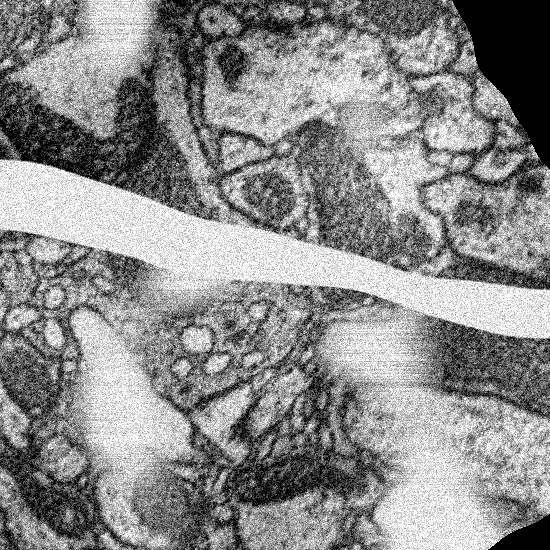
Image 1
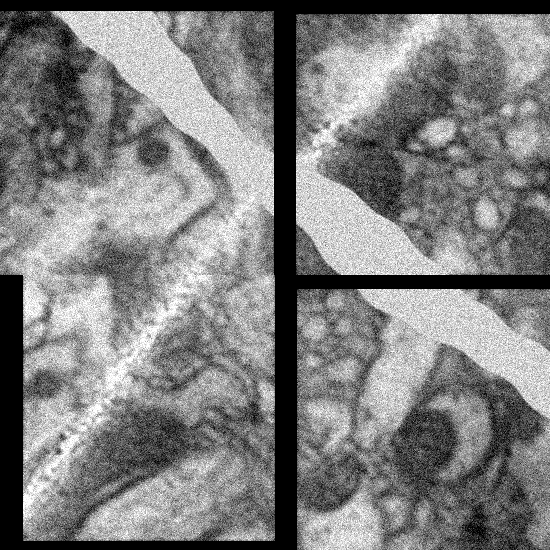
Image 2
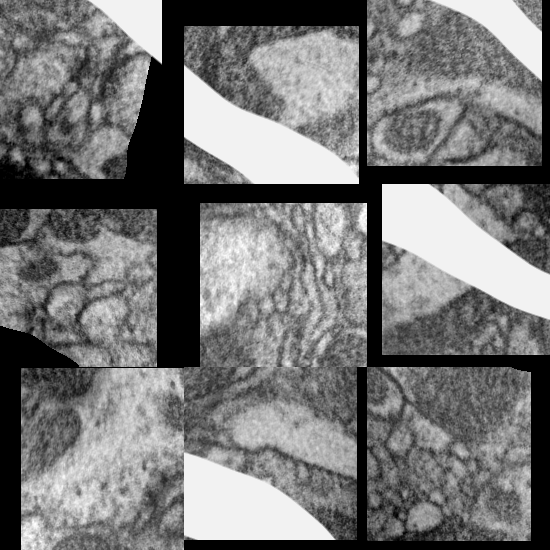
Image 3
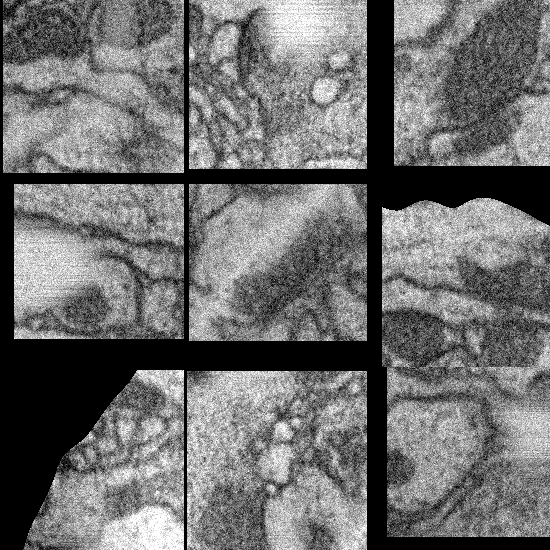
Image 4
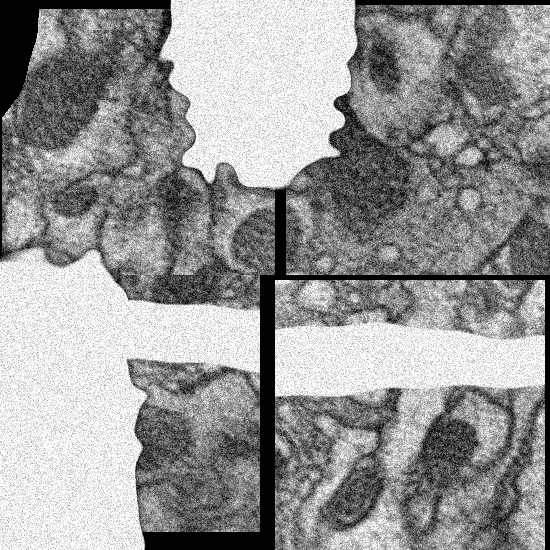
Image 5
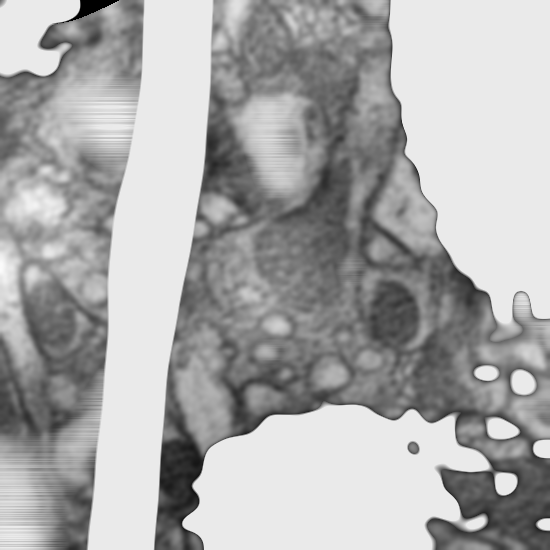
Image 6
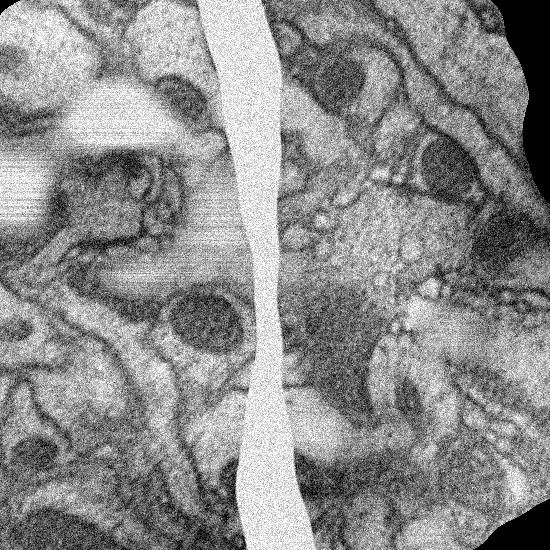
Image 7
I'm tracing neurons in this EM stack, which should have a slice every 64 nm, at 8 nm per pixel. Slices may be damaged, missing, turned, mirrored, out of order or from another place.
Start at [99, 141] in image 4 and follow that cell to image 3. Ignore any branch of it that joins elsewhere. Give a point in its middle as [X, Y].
[70, 231]

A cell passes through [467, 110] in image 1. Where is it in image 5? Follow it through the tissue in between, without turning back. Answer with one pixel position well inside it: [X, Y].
[74, 218]

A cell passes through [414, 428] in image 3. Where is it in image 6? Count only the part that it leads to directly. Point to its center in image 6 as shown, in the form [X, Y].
[32, 209]

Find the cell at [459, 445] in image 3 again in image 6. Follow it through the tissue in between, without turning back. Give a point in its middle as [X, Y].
[44, 170]

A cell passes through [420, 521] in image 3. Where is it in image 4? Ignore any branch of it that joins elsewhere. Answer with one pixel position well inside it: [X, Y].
[274, 463]

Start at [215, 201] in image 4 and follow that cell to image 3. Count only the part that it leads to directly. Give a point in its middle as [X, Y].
[463, 141]

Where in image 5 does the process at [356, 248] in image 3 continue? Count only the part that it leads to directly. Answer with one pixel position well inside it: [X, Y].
[326, 424]

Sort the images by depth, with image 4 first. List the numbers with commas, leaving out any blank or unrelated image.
4, 7, 5, 6, 2, 1, 3

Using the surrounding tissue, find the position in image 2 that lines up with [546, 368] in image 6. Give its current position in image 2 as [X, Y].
[48, 333]

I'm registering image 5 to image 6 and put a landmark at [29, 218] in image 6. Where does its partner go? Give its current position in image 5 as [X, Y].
[549, 154]

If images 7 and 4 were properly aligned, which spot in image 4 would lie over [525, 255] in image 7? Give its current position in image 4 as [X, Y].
[535, 351]

